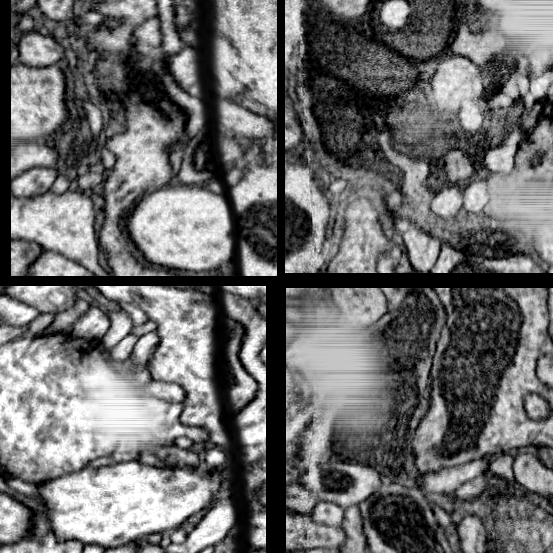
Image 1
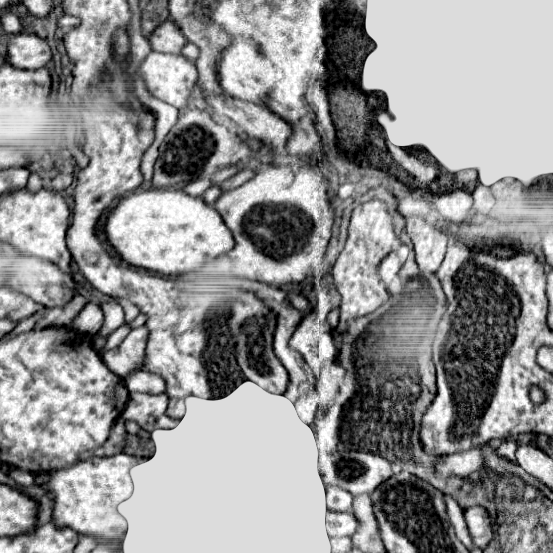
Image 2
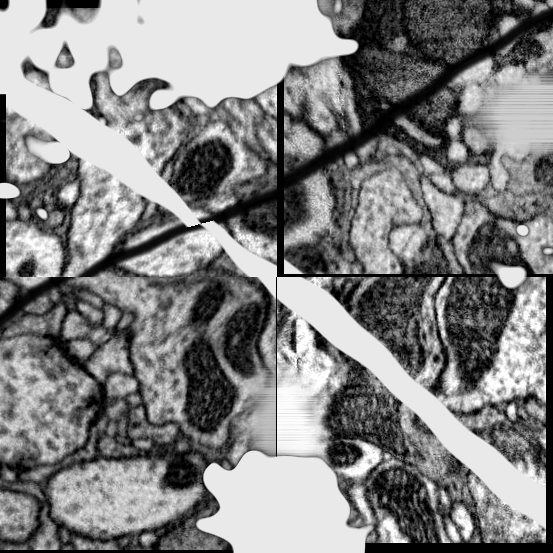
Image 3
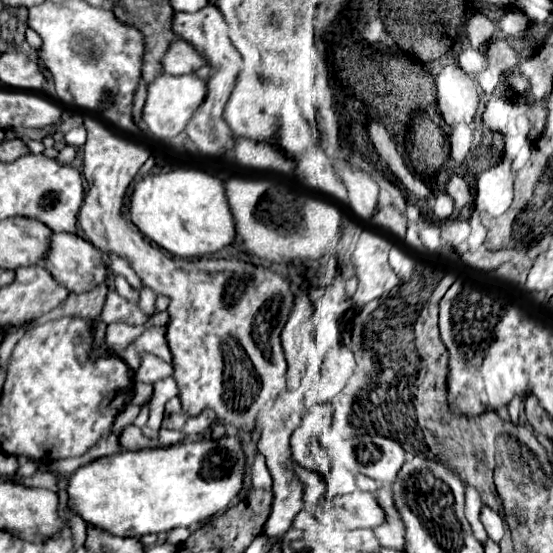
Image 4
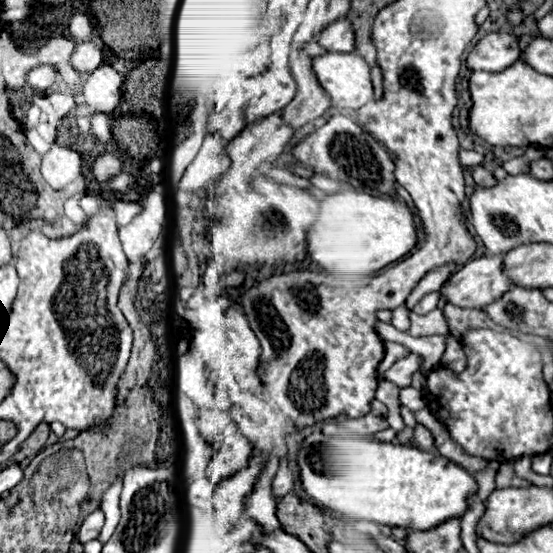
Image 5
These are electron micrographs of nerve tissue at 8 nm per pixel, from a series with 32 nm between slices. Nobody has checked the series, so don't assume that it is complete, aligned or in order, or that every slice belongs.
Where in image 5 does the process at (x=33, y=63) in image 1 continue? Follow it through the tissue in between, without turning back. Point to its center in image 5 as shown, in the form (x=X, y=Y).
(x=496, y=52)

